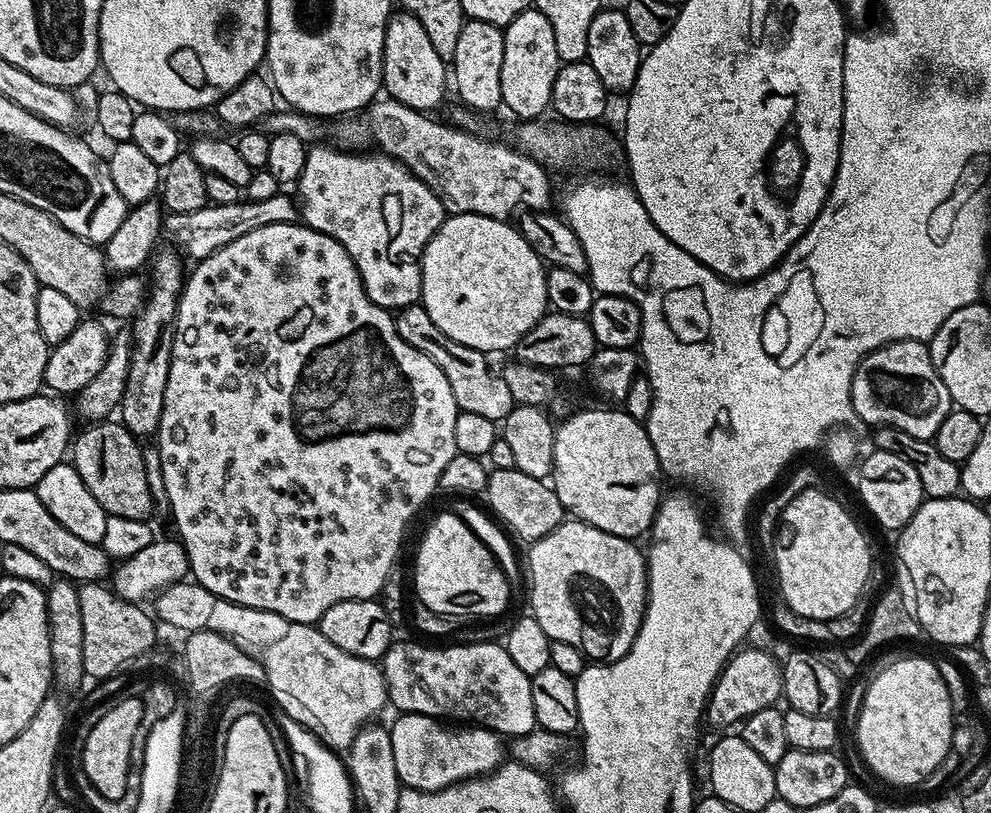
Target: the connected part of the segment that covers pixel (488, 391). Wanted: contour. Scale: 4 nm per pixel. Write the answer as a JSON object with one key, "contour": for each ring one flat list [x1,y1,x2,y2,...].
{"contour":[[417,302,399,309,394,319,398,334,402,334,402,338,414,346,414,350,422,350,422,354,426,354,426,358,430,358,430,362,434,362,442,374,446,374,446,382,450,382,450,390,454,390,454,402,459,411,483,414,497,422,507,418,514,407,510,389,500,374,492,373,488,365,489,357,485,353,462,346,462,342,454,342,454,338,446,338,446,334,434,326,430,314,426,314,423,303]]}

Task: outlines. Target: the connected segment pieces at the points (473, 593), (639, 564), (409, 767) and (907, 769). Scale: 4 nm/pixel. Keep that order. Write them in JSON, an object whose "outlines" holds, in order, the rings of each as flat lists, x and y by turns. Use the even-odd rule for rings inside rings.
{"outlines":[[[455,511,440,512,428,524,416,552,415,599,440,615,500,616,508,608,510,582,490,550]],[[575,518,565,519,552,533,548,533,541,540,536,540,530,544,527,549,529,550,528,564,526,560,527,575,528,572,532,575,532,608,530,608,530,615,536,619,538,626,542,626,542,630,546,630,549,640,570,642,570,646,578,646,585,657,592,662,611,662,622,658,631,650,634,638,644,621,644,607,648,604,648,565,646,556,641,549,639,552,634,545,635,543,632,540,614,534,606,534,602,530,584,524]],[[413,712,395,718,397,720,390,724,390,746,394,746,394,767,404,788,437,792,463,780,487,776,505,763,505,741,501,733,491,728,457,726,435,716]],[[908,656,905,660,896,660,889,668,884,668,876,677,868,680,868,689,864,695,862,702,862,710,860,717,856,719,854,731,856,731,856,744,860,747,860,752,864,755,864,760,868,763,868,768,876,776,881,776,888,784,901,784,902,787,908,788,911,784,916,786,923,785,924,779,946,758,949,751,952,750,952,730,954,727,954,709,950,702,950,694,946,690,946,682,942,682,942,674,940,673,940,665,934,659,927,660,924,656]]]}

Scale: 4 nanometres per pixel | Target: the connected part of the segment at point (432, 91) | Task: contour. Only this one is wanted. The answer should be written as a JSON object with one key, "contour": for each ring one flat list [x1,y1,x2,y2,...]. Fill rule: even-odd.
{"contour":[[403,10,397,11,388,19,382,70,383,91,391,99,425,114,431,113,433,111,431,108,436,108,443,102,444,87,447,84,449,87,450,84,450,72,446,62,438,58,438,50,434,50,422,22,417,16,411,16,409,12]]}

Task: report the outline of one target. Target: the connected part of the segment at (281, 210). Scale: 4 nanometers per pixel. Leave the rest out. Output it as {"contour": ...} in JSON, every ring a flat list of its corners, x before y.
{"contour":[[277,190,270,198,250,200,241,198,235,204,214,204,209,202,202,210,194,210,194,214,165,215,162,220,162,232,173,249,179,250,192,262,205,260,214,250,222,250,222,246,230,246,234,238,242,238,242,234,250,234,250,230,258,230,258,226,274,226,275,224,291,224,297,219,298,204,287,196,287,191]]}

